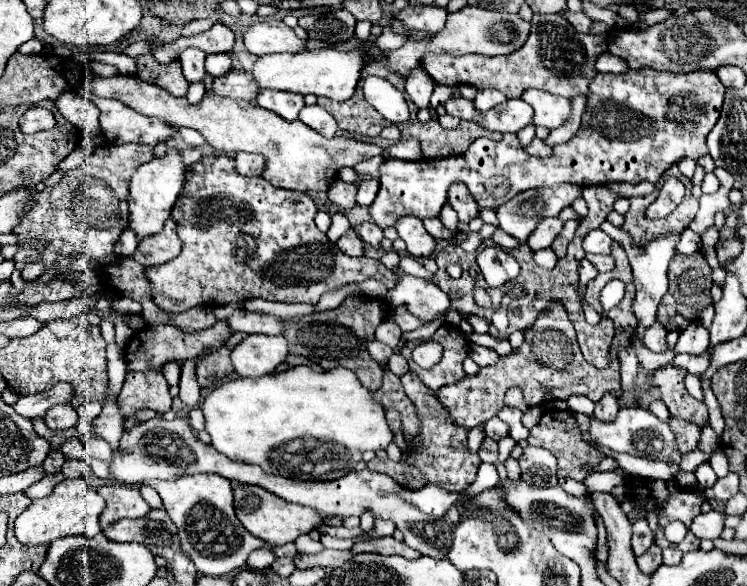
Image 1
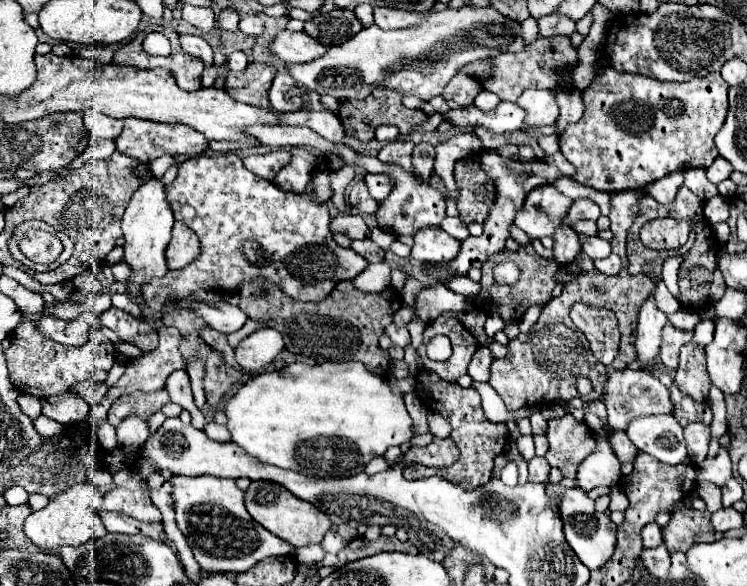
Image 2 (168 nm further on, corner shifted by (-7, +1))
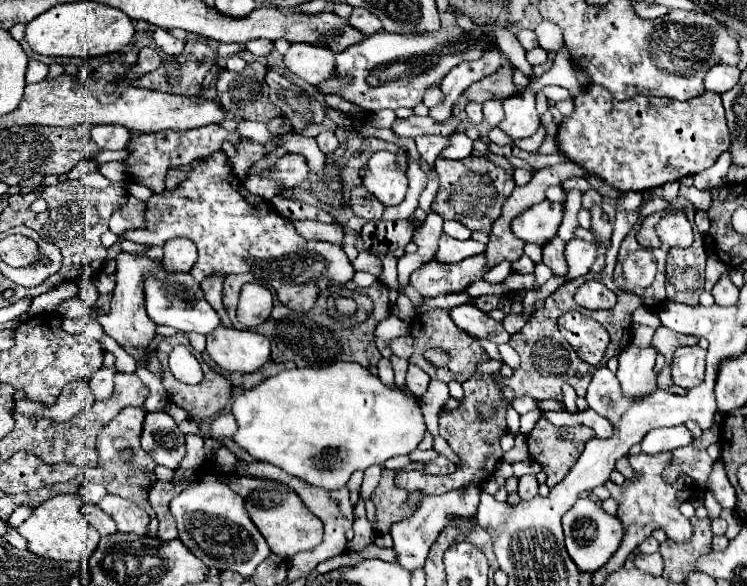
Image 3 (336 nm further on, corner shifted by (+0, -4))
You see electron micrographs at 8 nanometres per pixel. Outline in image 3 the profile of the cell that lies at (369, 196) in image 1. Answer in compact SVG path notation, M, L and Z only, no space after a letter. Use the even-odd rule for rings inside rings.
M386 150L372 154L362 176L362 184L384 206L400 204L408 190L408 178L398 164L398 154Z

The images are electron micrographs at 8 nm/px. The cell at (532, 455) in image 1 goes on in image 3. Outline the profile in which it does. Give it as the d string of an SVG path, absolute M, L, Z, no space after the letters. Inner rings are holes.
M526 474L520 478L520 484L518 484L518 494L522 500L530 500L538 494L538 480L536 480L536 474Z

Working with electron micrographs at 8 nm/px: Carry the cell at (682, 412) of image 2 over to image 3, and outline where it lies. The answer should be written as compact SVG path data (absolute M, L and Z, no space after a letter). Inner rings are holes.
M664 366L662 372L658 374L658 388L666 390L666 392L672 392L672 394L678 394L678 396L684 396L684 392L686 392L684 388L680 388L680 386L676 386L672 382L672 378L670 378L670 366Z

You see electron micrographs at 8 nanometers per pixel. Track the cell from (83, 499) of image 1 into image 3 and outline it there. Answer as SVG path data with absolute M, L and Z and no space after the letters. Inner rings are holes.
M78 494L54 496L52 500L46 500L38 508L34 508L32 516L24 524L18 526L18 532L28 542L28 550L44 558L52 558L52 560L84 562L96 548L100 534L96 532L96 528L92 528L86 522L80 508L82 508L82 498Z

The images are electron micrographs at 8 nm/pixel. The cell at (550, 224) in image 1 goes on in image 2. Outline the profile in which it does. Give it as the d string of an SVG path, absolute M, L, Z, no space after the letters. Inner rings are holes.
M575 199L569 213L567 213L567 219L563 219L563 225L571 225L573 221L579 221L579 219L597 219L601 215L599 211L599 205L591 199Z

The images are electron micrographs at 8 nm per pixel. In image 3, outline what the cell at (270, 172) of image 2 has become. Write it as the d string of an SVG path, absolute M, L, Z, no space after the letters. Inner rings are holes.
M284 154L276 160L272 170L264 170L260 174L252 174L244 178L244 186L262 196L264 200L272 200L282 190L300 186L308 180L308 164L300 154Z

